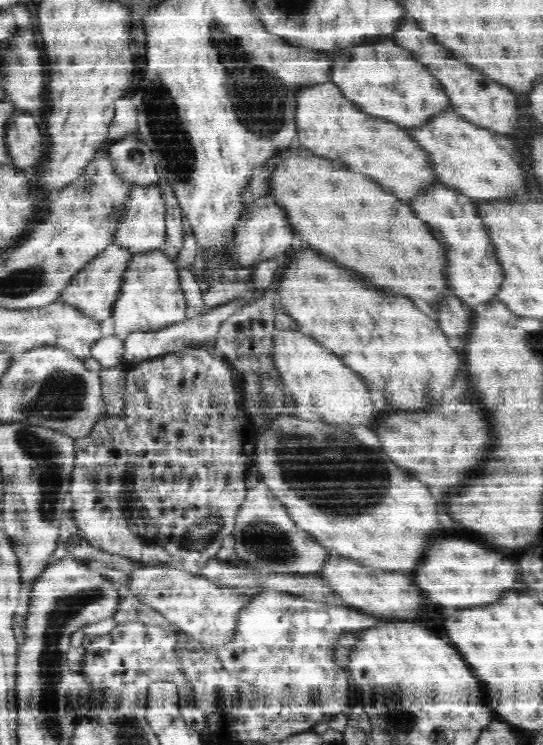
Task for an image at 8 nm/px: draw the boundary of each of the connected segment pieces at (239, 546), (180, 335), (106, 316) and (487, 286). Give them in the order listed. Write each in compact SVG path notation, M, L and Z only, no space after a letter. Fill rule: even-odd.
M262 475L259 476L258 484L248 490L248 498L240 508L240 516L236 522L234 538L238 556L254 568L270 568L274 572L304 575L323 571L330 558L330 549L296 524L288 507L274 496Z
M228 303L219 307L210 308L204 316L196 319L186 319L157 331L136 331L125 338L124 342L124 363L126 365L135 365L148 359L154 359L160 355L178 352L184 348L205 348L206 350L215 350L222 353L218 348L218 336L222 323L238 308L240 304Z
M110 244L102 254L99 254L87 264L87 267L79 272L78 275L64 289L60 300L74 304L92 315L92 317L104 322L107 325L106 334L114 334L113 319L114 307L120 299L124 288L124 282L127 280L127 272L131 267L132 260L135 259L135 252L131 248L118 244Z
M438 187L427 196L410 202L416 214L432 226L440 241L448 245L451 260L452 288L456 296L468 306L480 309L499 300L499 292L506 280L506 269L496 253L496 243L491 237L491 229L480 212L479 202L462 195L449 187Z

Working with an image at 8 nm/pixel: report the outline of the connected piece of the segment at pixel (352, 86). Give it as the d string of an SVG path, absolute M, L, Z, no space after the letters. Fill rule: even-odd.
M396 42L360 44L339 50L335 54L334 82L340 86L344 96L358 104L362 112L414 129L426 126L432 118L454 108L442 82Z

